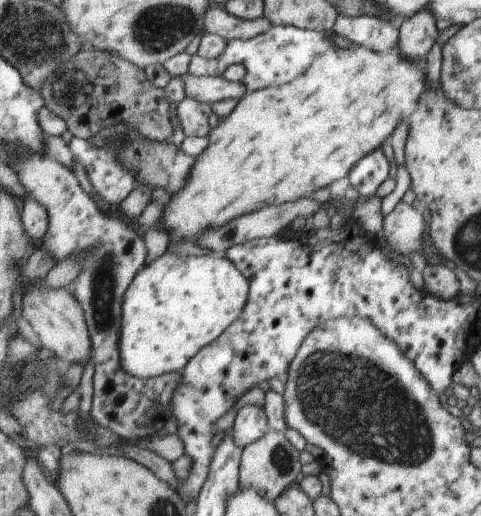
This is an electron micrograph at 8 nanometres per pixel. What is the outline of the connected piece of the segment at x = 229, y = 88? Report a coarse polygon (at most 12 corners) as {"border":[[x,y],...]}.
{"border":[[183,76],[188,97],[202,102],[240,99],[242,81]]}

